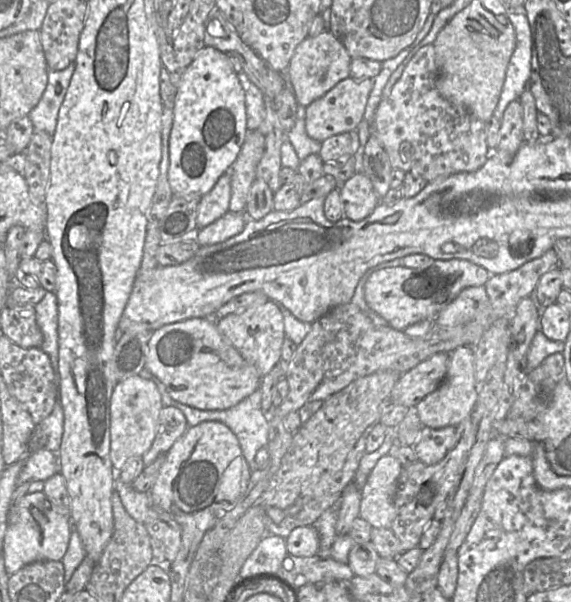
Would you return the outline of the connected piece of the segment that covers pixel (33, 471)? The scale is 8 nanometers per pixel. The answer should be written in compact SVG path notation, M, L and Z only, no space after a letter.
M42 449L31 453L25 461L17 479L17 485L34 481L46 481L60 473L60 462L56 453Z

